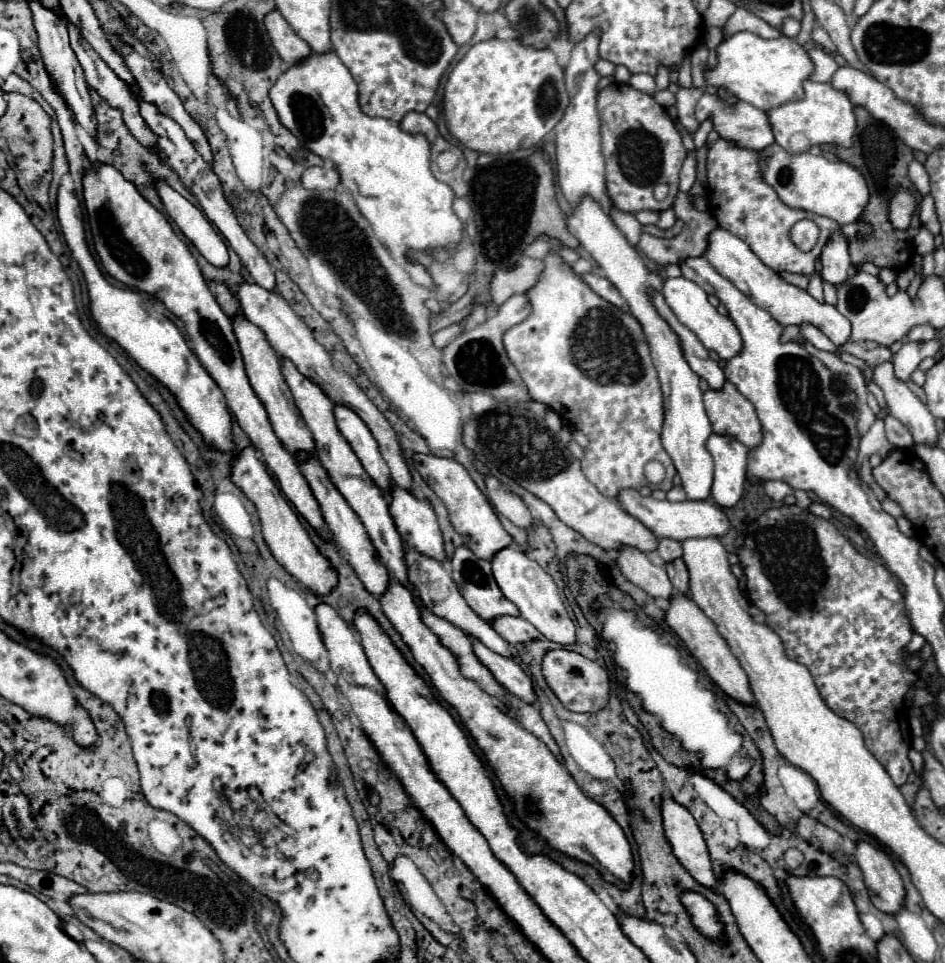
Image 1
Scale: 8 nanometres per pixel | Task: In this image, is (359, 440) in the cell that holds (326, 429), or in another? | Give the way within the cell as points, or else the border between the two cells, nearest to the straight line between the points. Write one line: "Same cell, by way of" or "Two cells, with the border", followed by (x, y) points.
Two cells, with the border (334, 404), (335, 421), (341, 435), (351, 445), (351, 449), (359, 458), (361, 465), (371, 476), (371, 479), (381, 489), (389, 492)

